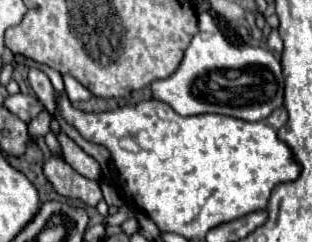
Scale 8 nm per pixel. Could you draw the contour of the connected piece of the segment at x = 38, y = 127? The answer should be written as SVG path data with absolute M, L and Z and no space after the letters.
M44 108L44 110L28 124L30 138L34 138L34 136L44 136L46 132L50 132L50 120L52 120L52 116L50 116L50 112Z

